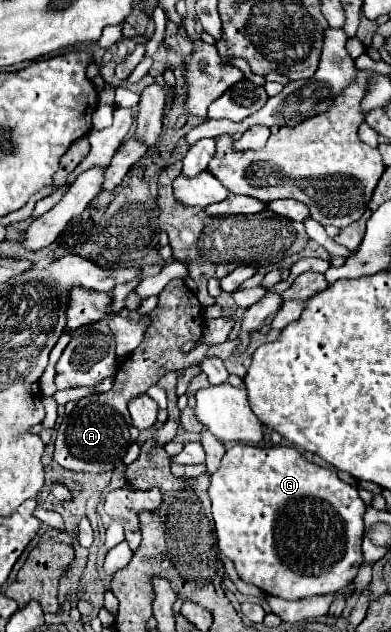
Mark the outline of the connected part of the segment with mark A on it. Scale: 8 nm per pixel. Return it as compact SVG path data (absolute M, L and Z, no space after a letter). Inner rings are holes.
M176 278L176 280L168 282L168 286L158 294L158 306L152 312L138 314L140 304L142 304L142 298L136 292L130 292L128 298L126 298L128 316L134 318L134 320L148 316L150 326L146 328L144 340L134 350L134 354L126 356L120 362L118 372L114 376L112 390L106 392L106 394L100 394L100 396L90 396L90 398L80 400L76 404L74 412L70 416L66 416L64 422L58 426L54 460L60 466L64 466L66 470L108 472L108 470L114 470L118 464L122 464L122 458L124 458L128 446L134 444L136 438L138 438L138 430L134 428L132 418L128 414L128 402L134 400L140 394L146 394L146 390L152 384L156 384L166 372L184 370L184 368L190 368L190 366L200 366L202 360L216 356L224 362L224 366L230 374L238 374L238 376L244 378L246 372L248 372L250 358L252 358L254 350L258 350L262 344L272 342L280 336L280 331L274 329L271 329L270 334L266 334L266 336L260 334L260 332L254 332L254 334L250 334L250 344L246 346L246 350L242 350L242 354L236 352L238 340L228 340L228 342L216 344L216 346L200 344L190 354L182 354L180 346L184 342L198 342L202 338L204 318L200 316L202 306L200 306L196 294L192 290L188 290L180 278Z

